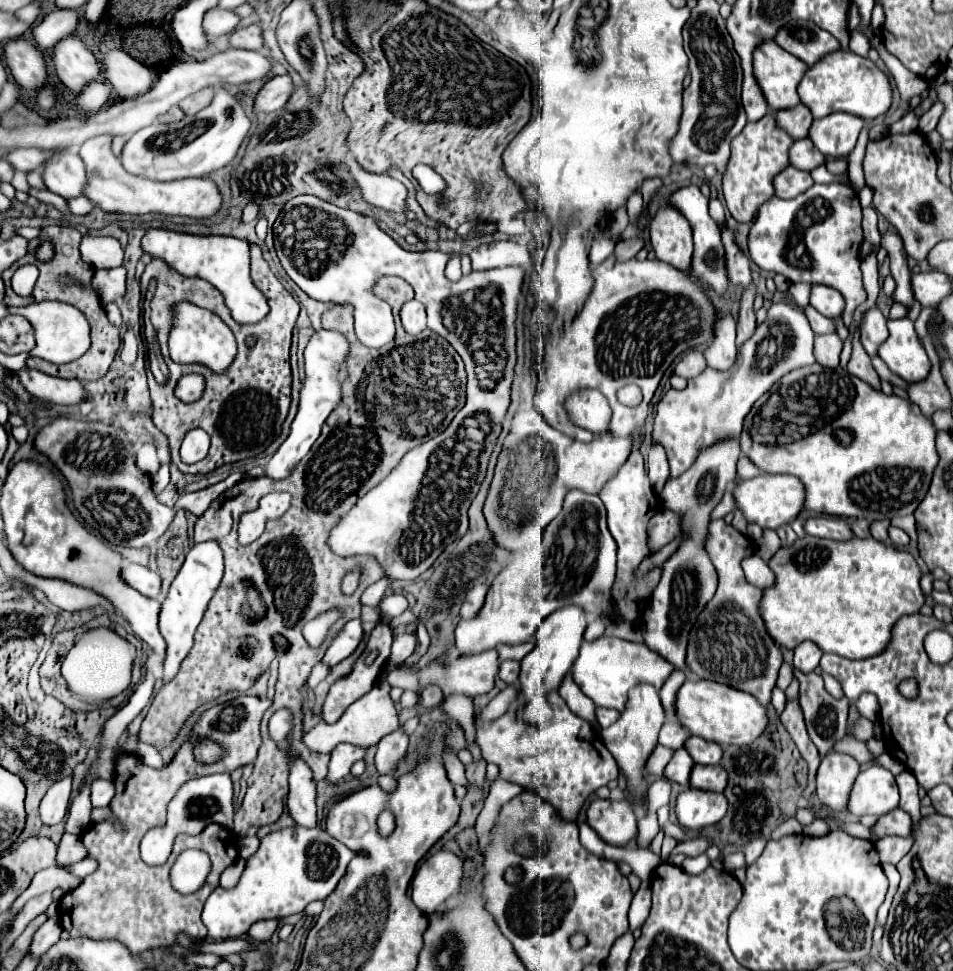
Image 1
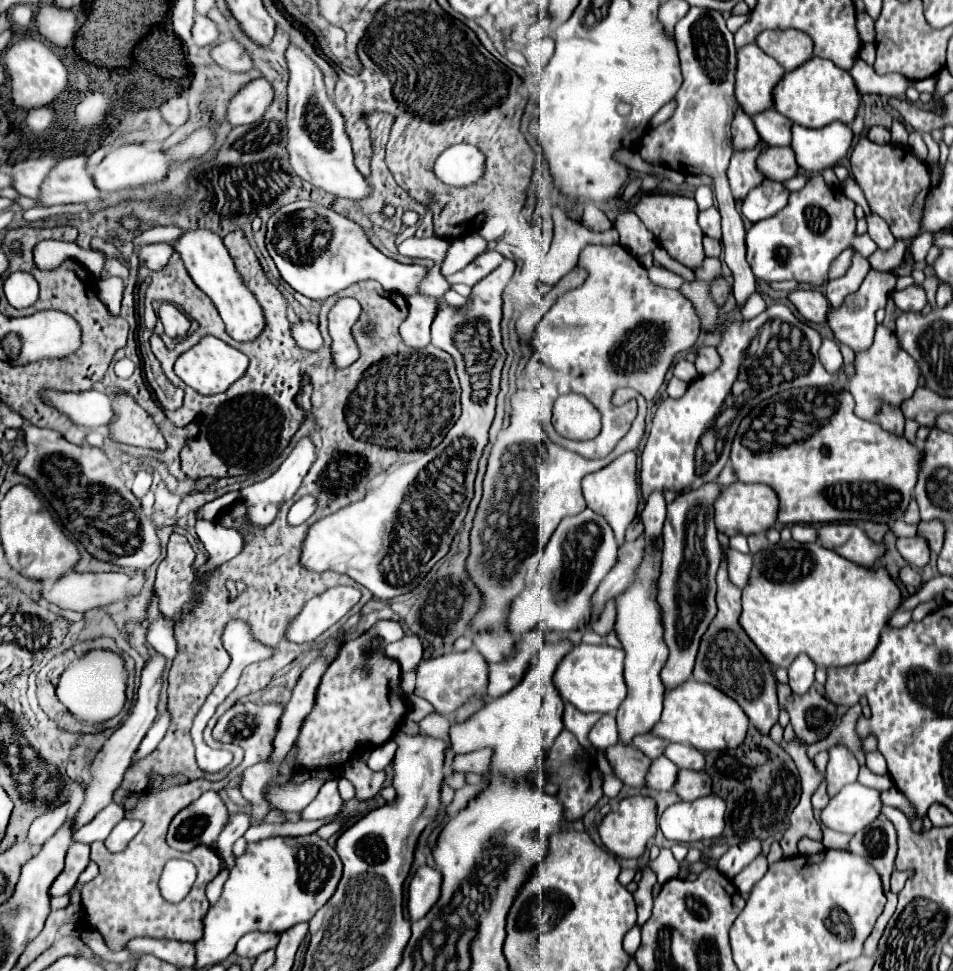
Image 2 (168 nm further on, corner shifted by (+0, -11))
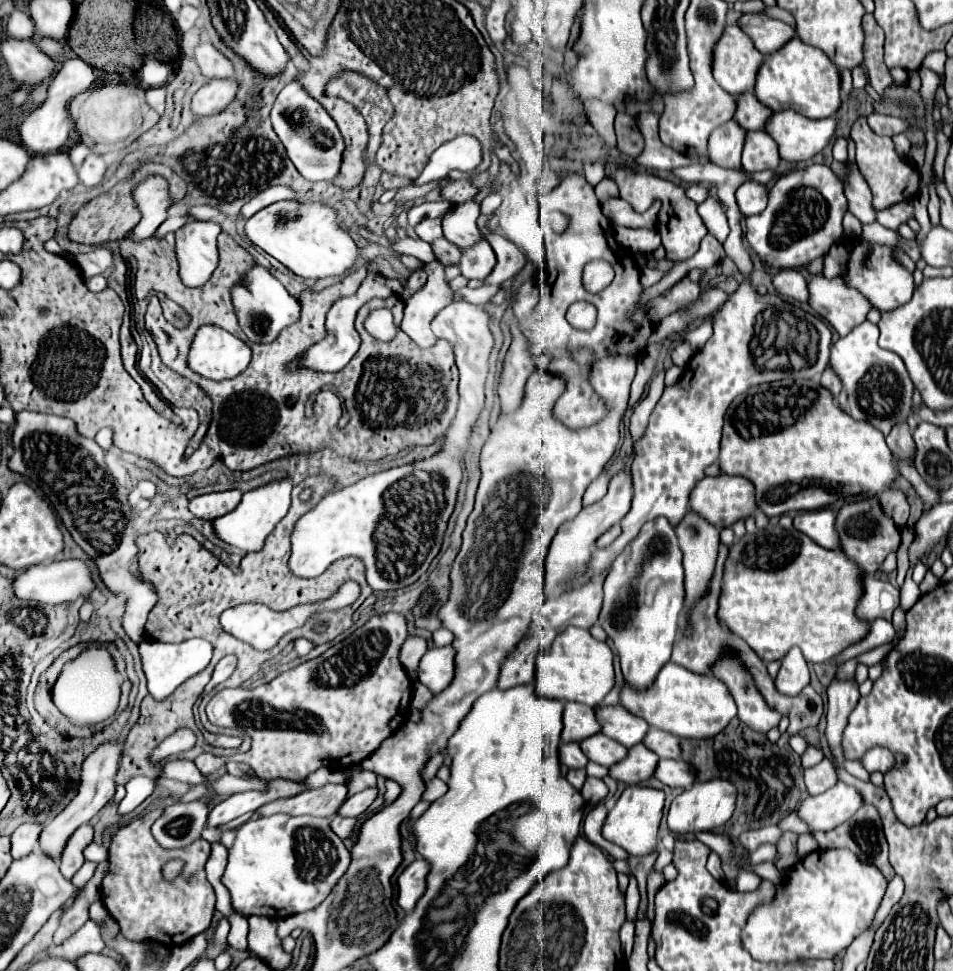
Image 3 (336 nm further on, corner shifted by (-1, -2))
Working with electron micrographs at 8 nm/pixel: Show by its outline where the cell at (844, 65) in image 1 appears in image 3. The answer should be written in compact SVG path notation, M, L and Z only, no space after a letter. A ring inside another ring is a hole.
M795 35L781 51L765 55L757 71L753 93L771 111L793 109L809 119L823 119L831 117L841 105L839 85L839 69L831 63L831 59L823 51L801 43L801 39Z

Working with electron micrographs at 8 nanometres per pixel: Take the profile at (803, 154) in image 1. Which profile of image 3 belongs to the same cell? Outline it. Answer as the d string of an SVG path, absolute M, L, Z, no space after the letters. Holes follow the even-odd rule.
M747 131L745 133L745 151L743 151L743 169L763 171L763 169L775 169L779 165L781 157L777 153L777 143L765 133L765 131Z

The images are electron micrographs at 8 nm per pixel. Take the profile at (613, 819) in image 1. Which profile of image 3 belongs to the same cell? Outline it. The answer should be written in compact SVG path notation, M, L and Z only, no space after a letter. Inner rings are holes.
M639 785L627 787L605 819L603 837L607 841L617 843L629 855L635 855L635 857L653 853L657 849L657 831L659 831L659 823L663 817L663 805L665 805L663 791L651 789L651 787L639 787Z

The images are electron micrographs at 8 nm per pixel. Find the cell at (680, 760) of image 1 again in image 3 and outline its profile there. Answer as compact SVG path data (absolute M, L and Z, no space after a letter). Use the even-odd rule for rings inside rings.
M639 743L637 747L629 749L629 755L621 763L609 767L609 777L621 783L627 783L627 785L637 785L653 777L657 761L659 757Z

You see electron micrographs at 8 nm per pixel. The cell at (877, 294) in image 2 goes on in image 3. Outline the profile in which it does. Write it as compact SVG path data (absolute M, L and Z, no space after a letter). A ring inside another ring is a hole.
M815 275L809 279L809 307L845 337L865 321L871 303L859 291L849 289L841 277L825 279L823 275Z

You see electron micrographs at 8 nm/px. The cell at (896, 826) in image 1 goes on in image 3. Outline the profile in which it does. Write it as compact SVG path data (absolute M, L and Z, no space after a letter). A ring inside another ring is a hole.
M863 805L845 825L827 833L813 833L813 837L819 841L821 849L845 847L863 863L877 865L887 881L895 875L887 859L887 841L883 835L881 817L873 805Z

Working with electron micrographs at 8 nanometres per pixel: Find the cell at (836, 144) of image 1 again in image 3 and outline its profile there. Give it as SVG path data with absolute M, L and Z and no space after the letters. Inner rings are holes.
M777 111L767 119L763 129L779 145L781 159L801 163L809 161L833 139L835 119L809 119L795 111Z

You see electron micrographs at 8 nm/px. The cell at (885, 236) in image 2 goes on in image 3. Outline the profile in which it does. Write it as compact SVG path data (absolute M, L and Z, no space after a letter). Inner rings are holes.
M849 163L849 173L843 177L843 187L845 187L845 197L849 203L849 211L863 223L873 223L875 221L875 209L871 207L871 189L865 183L863 175L857 171L855 163Z

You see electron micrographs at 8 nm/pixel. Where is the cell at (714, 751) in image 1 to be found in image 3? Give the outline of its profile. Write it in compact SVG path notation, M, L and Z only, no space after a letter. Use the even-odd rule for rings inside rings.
M651 727L651 729L647 731L643 745L645 745L647 749L651 749L653 753L657 753L661 759L679 759L679 757L681 757L679 737L667 733L667 731L655 729L655 727Z

